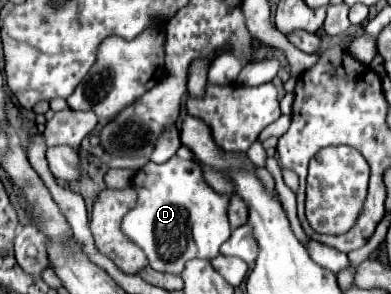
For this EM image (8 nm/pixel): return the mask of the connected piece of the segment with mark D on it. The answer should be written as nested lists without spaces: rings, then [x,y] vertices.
[[[173,156],[163,164],[149,162],[133,176],[133,188],[139,198],[135,208],[123,218],[121,230],[139,248],[143,248],[153,270],[181,274],[187,260],[211,260],[219,254],[219,246],[229,240],[229,196],[219,194],[205,184],[195,160],[181,160],[179,156]]]

